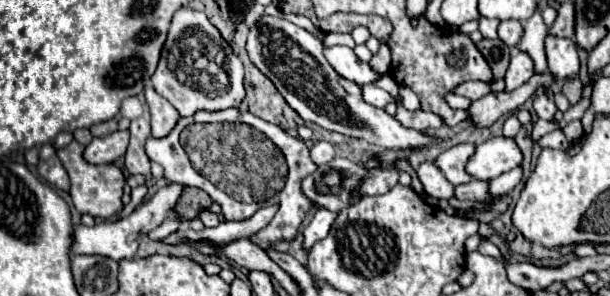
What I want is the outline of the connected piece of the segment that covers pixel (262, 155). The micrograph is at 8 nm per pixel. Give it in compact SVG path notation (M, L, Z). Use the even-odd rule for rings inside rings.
M223 109L223 111L213 111L213 113L199 111L199 113L191 115L191 117L181 117L179 123L173 127L171 135L165 135L163 139L149 137L147 143L145 143L145 151L147 151L147 157L151 161L159 163L165 169L165 179L169 179L171 183L181 183L185 187L199 187L199 189L203 189L211 197L211 201L221 205L223 215L225 215L227 221L247 219L257 209L273 205L273 203L279 203L279 211L273 217L273 221L263 231L259 231L257 235L251 237L251 241L255 241L263 249L271 247L279 239L287 239L287 241L293 239L297 229L299 229L299 225L301 225L301 221L303 221L303 217L305 217L305 213L313 207L313 203L301 193L301 181L309 173L313 173L317 169L317 165L309 157L307 145L301 139L291 137L279 125L267 123L267 121L263 121L263 119L259 119L259 117L251 115L251 113L243 113L239 109ZM181 129L183 129L183 147L179 143L179 131Z

